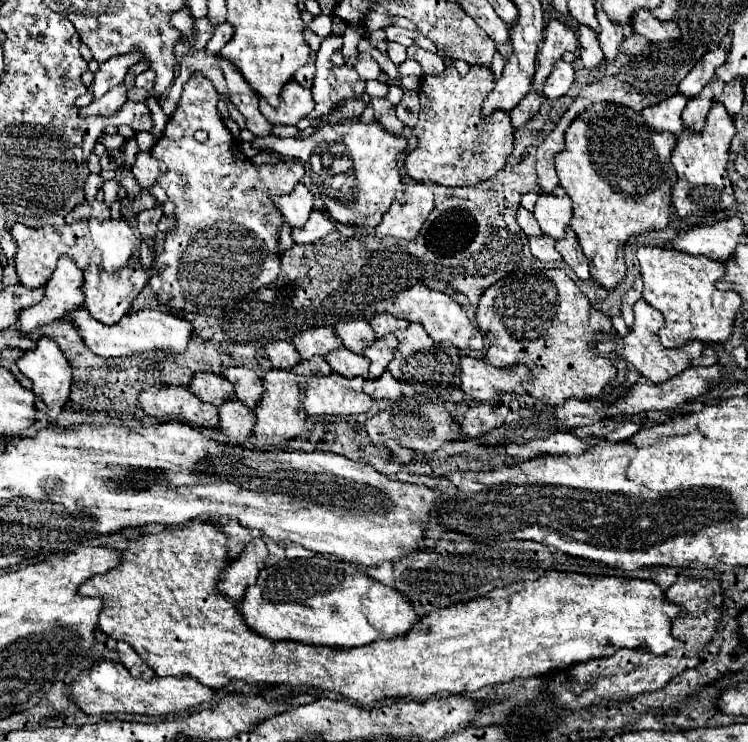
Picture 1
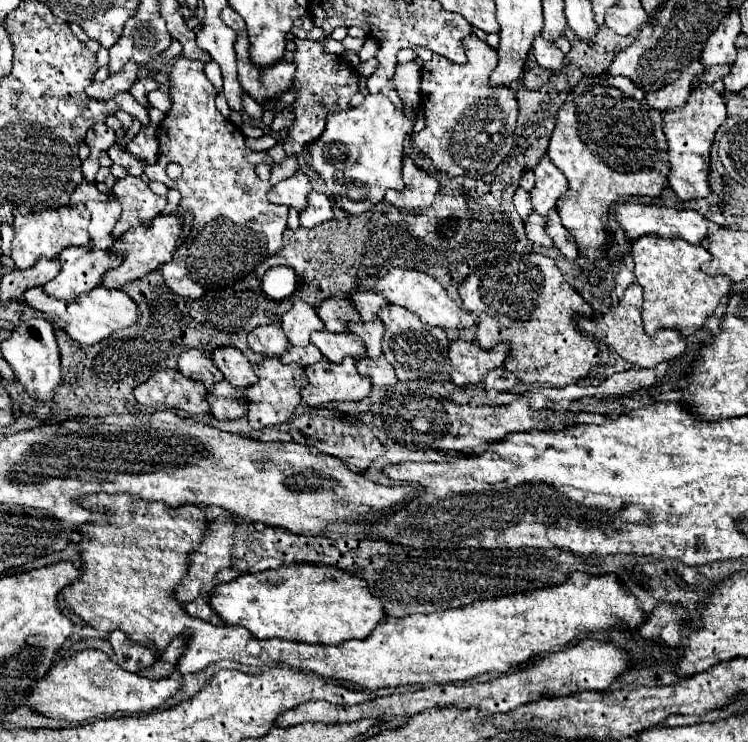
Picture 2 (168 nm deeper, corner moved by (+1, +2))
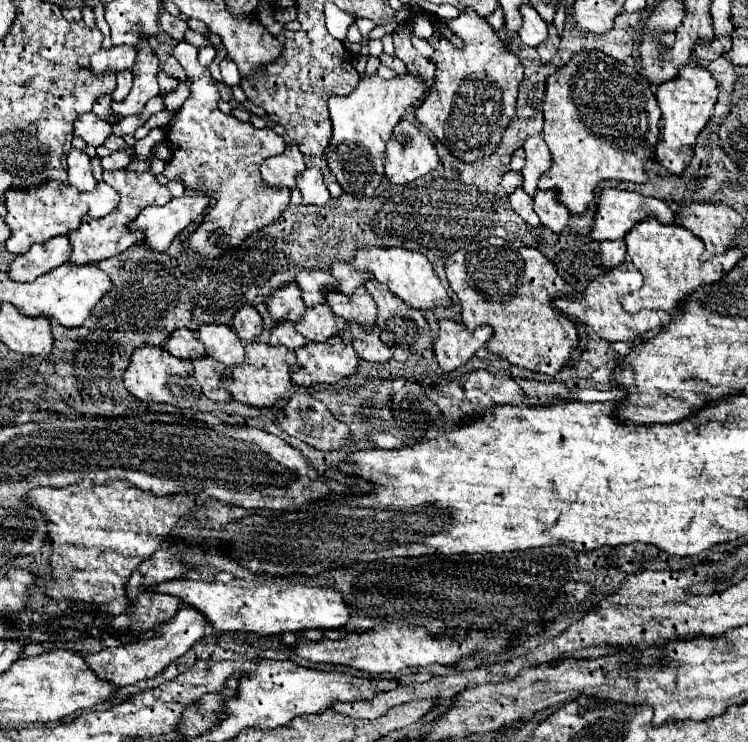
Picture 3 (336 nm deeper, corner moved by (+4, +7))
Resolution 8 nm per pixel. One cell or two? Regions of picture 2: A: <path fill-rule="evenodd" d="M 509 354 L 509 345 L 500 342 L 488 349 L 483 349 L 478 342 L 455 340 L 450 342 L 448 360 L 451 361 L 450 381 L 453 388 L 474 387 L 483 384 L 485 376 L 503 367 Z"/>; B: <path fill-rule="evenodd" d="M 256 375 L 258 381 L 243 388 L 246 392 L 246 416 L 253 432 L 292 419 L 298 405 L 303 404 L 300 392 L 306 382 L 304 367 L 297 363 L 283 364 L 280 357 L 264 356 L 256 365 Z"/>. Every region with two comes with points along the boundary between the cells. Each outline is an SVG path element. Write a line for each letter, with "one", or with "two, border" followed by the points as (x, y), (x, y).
A: one
B: one

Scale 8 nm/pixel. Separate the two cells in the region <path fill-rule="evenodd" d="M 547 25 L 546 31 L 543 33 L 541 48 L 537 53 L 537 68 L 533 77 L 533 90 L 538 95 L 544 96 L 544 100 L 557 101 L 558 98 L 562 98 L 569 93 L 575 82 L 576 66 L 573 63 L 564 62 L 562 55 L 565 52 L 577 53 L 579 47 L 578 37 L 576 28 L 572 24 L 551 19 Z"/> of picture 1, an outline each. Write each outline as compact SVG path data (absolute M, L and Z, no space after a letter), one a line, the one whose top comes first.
M557 19L548 21L543 33L541 48L537 53L537 68L533 77L533 90L542 95L544 84L554 69L556 62L562 59L565 52L577 53L577 31L572 24L560 22Z
M562 59L556 62L547 82L544 84L542 93L544 100L557 101L558 98L562 98L569 93L575 82L575 69L576 66L573 63L568 64Z

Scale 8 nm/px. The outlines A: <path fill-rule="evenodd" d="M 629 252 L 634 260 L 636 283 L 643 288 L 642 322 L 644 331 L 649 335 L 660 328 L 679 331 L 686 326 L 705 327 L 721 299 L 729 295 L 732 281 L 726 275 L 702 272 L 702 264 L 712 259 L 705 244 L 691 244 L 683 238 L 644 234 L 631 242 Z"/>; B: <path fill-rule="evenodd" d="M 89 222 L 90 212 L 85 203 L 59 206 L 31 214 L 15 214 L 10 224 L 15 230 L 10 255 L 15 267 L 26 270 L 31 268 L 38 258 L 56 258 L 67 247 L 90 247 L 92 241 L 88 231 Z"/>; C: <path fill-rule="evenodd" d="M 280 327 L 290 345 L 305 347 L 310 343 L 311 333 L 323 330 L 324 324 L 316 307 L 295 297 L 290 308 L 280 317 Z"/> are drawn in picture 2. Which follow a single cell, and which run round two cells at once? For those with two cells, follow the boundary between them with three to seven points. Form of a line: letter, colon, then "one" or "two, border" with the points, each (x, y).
A: one
B: one
C: one

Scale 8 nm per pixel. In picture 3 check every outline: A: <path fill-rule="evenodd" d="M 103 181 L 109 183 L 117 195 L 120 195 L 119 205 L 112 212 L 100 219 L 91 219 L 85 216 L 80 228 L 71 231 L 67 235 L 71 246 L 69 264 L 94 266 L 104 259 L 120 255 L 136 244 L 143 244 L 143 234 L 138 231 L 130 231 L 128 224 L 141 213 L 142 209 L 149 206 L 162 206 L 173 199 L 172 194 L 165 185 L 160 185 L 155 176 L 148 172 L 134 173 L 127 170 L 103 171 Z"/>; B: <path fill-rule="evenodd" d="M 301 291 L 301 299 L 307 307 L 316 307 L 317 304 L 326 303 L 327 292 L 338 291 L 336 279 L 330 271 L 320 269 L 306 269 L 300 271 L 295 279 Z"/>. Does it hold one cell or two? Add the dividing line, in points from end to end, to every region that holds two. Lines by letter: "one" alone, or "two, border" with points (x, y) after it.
A: one
B: one

